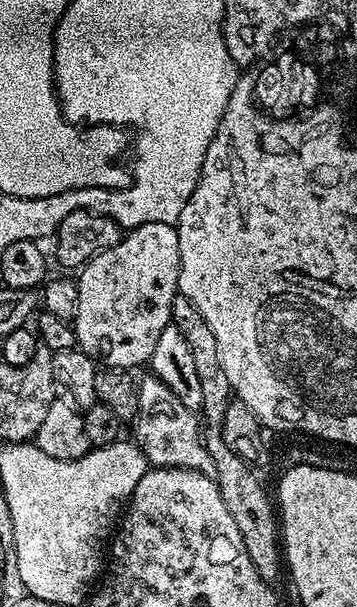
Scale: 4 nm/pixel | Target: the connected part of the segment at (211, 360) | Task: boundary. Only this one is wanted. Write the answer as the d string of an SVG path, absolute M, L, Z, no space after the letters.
M178 297L172 302L171 326L182 333L186 345L190 345L190 353L194 357L194 370L198 373L198 382L202 387L202 438L204 448L212 458L212 471L218 489L222 493L222 501L226 501L226 509L230 509L230 517L241 530L242 541L246 545L246 553L250 553L251 561L258 573L269 581L275 581L282 571L282 535L278 530L278 515L274 503L268 500L260 479L253 468L230 449L224 440L224 418L230 400L233 398L232 386L222 369L222 361L218 357L218 341L214 341L214 332L206 325L206 317L194 309L189 299Z

